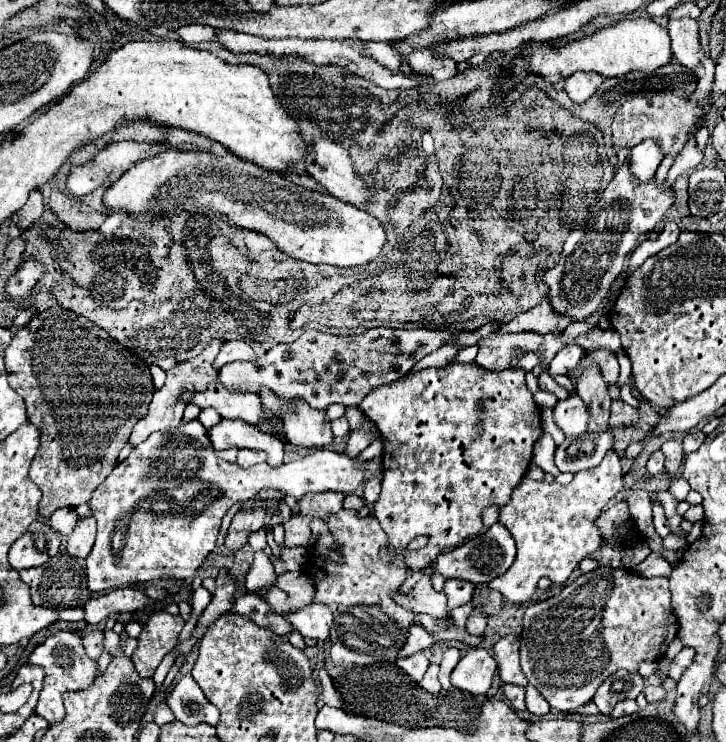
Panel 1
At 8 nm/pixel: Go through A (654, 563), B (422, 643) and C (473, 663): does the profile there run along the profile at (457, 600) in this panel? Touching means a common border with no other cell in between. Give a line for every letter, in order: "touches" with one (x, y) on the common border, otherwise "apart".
A: apart
B: apart
C: apart

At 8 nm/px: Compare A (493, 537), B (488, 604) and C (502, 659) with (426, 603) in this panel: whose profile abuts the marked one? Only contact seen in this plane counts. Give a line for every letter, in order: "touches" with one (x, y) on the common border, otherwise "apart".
A: touches (415, 584)
B: apart
C: apart

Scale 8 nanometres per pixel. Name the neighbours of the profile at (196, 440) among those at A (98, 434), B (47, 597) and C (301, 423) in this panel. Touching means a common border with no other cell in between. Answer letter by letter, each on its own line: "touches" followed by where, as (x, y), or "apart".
A: touches (100, 484)
B: touches (85, 577)
C: touches (318, 447)

